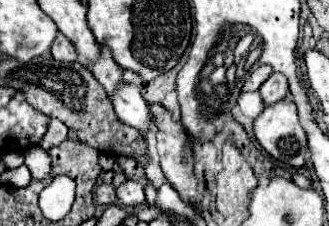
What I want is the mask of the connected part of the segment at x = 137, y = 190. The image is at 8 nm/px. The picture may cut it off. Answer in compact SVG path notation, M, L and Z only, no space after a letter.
M127 179L123 185L117 187L117 199L125 205L131 207L139 207L145 203L145 193L143 193L143 185L139 181L131 181Z

